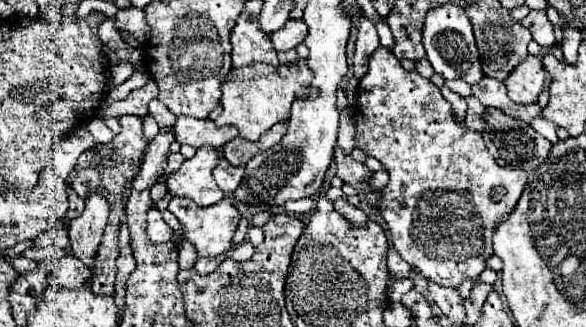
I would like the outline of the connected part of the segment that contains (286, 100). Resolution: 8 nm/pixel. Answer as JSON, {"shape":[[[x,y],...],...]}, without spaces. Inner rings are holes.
{"shape":[[[302,57],[294,63],[280,63],[278,67],[266,63],[244,65],[232,69],[222,81],[222,115],[214,121],[216,125],[232,125],[248,141],[258,141],[278,121],[290,117],[290,105],[296,97],[296,89],[310,85],[312,71]]]}

